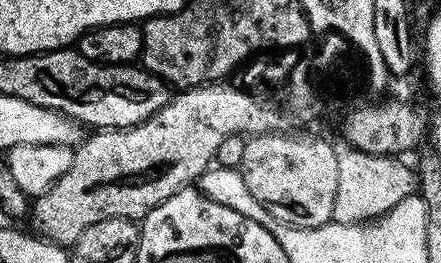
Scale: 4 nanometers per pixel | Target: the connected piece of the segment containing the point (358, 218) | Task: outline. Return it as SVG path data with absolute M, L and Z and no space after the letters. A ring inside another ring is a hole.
M337 137L332 140L332 147L337 155L337 196L334 197L332 222L337 224L351 224L366 222L378 218L380 215L391 211L407 196L413 196L419 192L418 172L399 162L392 156L367 154L356 149L347 139Z

